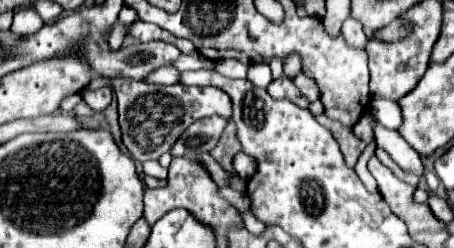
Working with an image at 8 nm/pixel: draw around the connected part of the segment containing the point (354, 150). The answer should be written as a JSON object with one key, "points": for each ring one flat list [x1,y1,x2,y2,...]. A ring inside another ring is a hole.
{"points":[[324,114,317,116,316,120,323,126,327,127,327,129,331,129,333,137,337,139,337,143,339,143,339,147,341,147,341,153,343,153,347,165,349,165,349,167,355,167,355,163,357,163,361,151,365,149,365,141,357,139,357,137,353,135,351,129,341,127,339,121,329,119]]}

